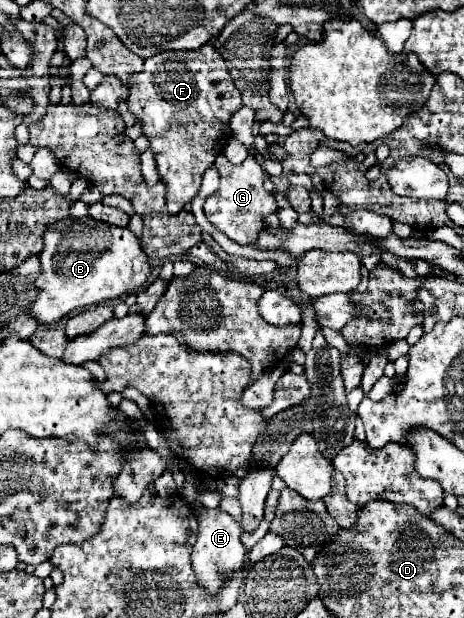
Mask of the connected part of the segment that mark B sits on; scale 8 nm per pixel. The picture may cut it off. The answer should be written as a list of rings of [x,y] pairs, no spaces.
[[[93,218],[53,228],[45,236],[45,248],[39,258],[43,274],[35,280],[39,294],[31,306],[31,316],[39,322],[57,322],[75,308],[135,292],[147,282],[151,272],[139,238],[129,228],[93,222]]]

